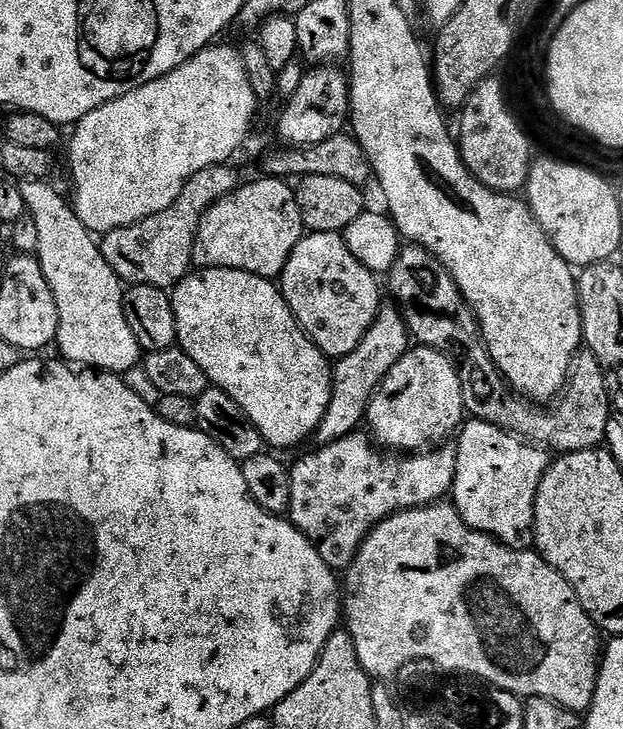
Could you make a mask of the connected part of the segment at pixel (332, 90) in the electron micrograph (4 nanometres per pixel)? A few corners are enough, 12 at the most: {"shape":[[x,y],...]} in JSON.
{"shape":[[332,70],[304,74],[280,118],[288,146],[345,131],[350,80]]}

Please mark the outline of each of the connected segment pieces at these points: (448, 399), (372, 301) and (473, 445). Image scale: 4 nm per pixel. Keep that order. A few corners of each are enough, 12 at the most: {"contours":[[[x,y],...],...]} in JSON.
{"contours":[[[416,346],[368,402],[381,449],[416,454],[465,420],[464,383]],[[341,233],[305,235],[278,277],[329,358],[380,313],[373,272]],[[475,418],[450,500],[475,532],[534,544],[549,453]]]}

